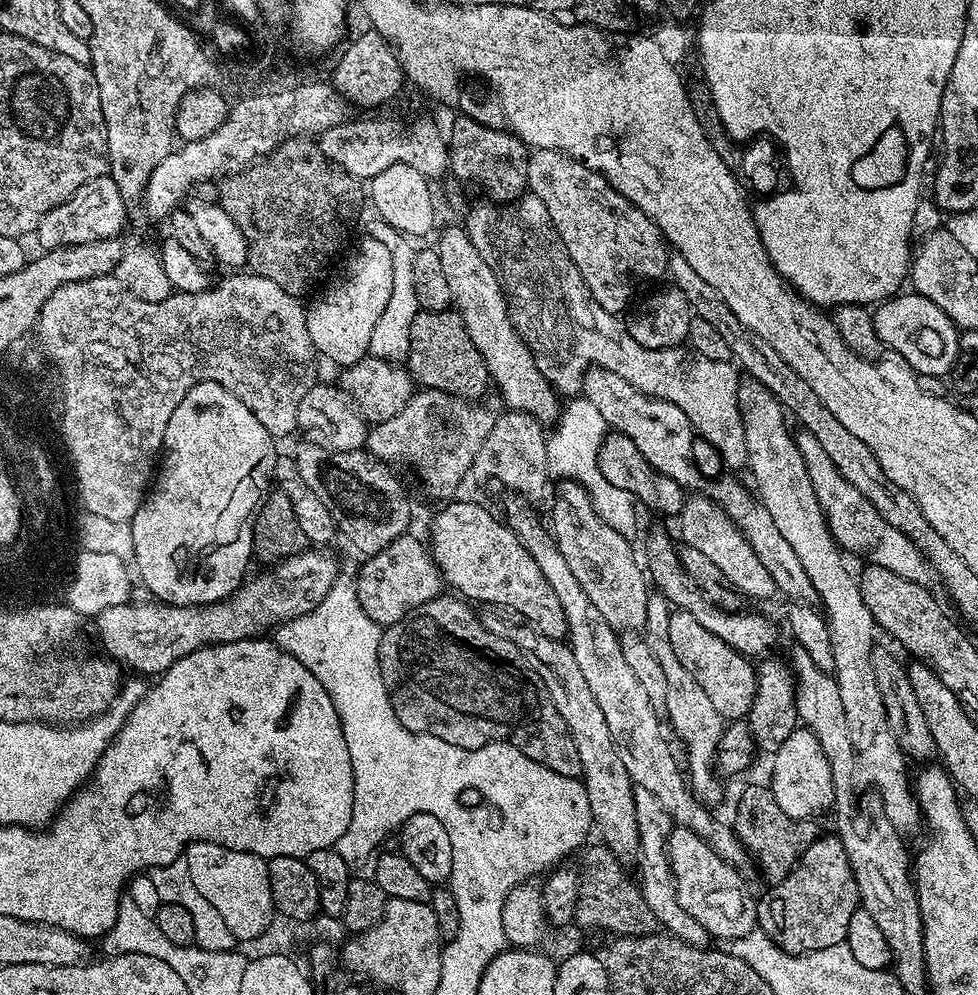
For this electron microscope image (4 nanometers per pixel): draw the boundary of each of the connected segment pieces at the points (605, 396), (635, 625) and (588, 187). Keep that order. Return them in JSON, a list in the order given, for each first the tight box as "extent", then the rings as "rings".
[{"extent":[582,366,704,490],"rings":[[[595,366],[584,372],[582,394],[587,398],[589,407],[596,410],[609,429],[624,433],[635,442],[642,456],[656,472],[666,474],[685,490],[703,489],[700,487],[704,484],[704,476],[696,469],[696,460],[692,457],[694,429],[690,418],[686,418],[686,414],[682,414],[678,406],[664,399],[654,399],[642,394],[638,386],[630,386],[626,378]]]},{"extent":[550,480,650,633],"rings":[[[563,480],[557,485],[558,498],[552,506],[550,532],[574,578],[613,629],[623,633],[643,631],[650,584],[641,561],[639,564],[634,554],[632,542],[602,522],[581,484]]]},{"extent":[528,148,670,313],"rings":[[[549,148],[535,149],[528,157],[528,192],[542,198],[574,266],[578,266],[590,294],[602,310],[623,313],[633,303],[632,295],[643,280],[656,280],[667,273],[670,248],[656,223],[646,218],[634,202],[622,198],[599,172],[590,170],[572,156]]]}]

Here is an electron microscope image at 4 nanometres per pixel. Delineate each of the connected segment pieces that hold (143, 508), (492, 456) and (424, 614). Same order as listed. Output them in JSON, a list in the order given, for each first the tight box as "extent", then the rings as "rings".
[{"extent":[131,380,277,604],"rings":[[[203,380],[198,382],[174,406],[174,414],[166,422],[166,434],[164,435],[164,446],[162,449],[162,463],[154,476],[154,483],[150,491],[145,495],[144,501],[140,503],[140,508],[132,515],[131,526],[134,534],[134,565],[140,571],[140,580],[153,592],[157,601],[166,604],[211,604],[217,598],[227,598],[244,583],[246,573],[249,571],[248,560],[253,559],[252,555],[252,522],[256,515],[256,509],[260,507],[265,495],[266,489],[270,484],[270,477],[274,472],[277,453],[272,452],[274,437],[254,418],[251,410],[237,398],[234,392],[226,390],[218,382]]]},{"extent":[475,410,550,502],"rings":[[[504,410],[494,422],[494,430],[486,434],[486,442],[482,442],[476,455],[475,467],[478,472],[480,468],[482,475],[497,480],[502,487],[517,492],[520,495],[517,497],[533,502],[543,494],[544,487],[550,481],[546,462],[547,445],[546,432],[539,420],[535,420],[529,412]]]},{"extent":[378,594,580,777],"rings":[[[441,594],[430,602],[422,602],[422,606],[410,610],[401,620],[387,625],[380,633],[378,662],[382,670],[382,682],[386,682],[386,690],[390,694],[390,702],[394,706],[394,714],[398,718],[398,722],[402,722],[402,726],[406,730],[442,738],[442,742],[450,742],[454,746],[463,748],[481,748],[493,742],[512,744],[518,750],[522,750],[522,754],[526,754],[526,758],[534,758],[534,762],[538,762],[558,774],[579,777],[580,759],[578,758],[578,749],[574,747],[574,738],[570,734],[566,722],[562,722],[562,714],[558,714],[542,678],[538,678],[535,670],[524,661],[524,655],[518,650],[518,646],[514,646],[514,642],[510,642],[506,638],[486,630],[486,626],[482,626],[477,609],[469,601],[456,594],[448,595],[452,596]]]}]

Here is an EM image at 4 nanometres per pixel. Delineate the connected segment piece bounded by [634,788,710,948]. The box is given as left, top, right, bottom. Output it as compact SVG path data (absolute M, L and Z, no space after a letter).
M636 788L634 794L634 814L638 818L638 850L634 853L634 861L636 860L634 872L638 877L642 898L646 900L646 905L653 912L657 925L664 926L665 924L668 927L665 928L667 935L677 936L679 940L690 946L708 948L710 937L702 926L702 922L690 918L690 914L686 914L686 910L682 910L682 905L678 902L678 890L668 857L668 836L674 827L672 816L666 814L662 802L658 802L658 798L650 794L650 790L641 788Z

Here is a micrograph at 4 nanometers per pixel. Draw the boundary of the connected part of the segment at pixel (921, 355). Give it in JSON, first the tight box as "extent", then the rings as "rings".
{"extent":[872,294,960,378],"rings":[[[897,294],[891,300],[883,301],[877,307],[880,309],[872,312],[877,338],[881,340],[885,349],[892,351],[893,348],[913,373],[921,372],[919,375],[924,378],[947,377],[947,372],[949,375],[956,367],[960,341],[960,332],[956,324],[941,308],[934,306],[930,298],[915,294],[904,295]]]}

